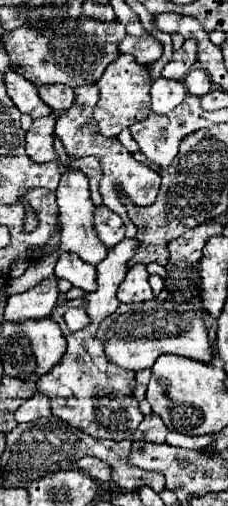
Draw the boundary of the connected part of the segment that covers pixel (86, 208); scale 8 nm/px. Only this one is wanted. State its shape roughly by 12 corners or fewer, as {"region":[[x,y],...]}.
{"region":[[68,169],[56,189],[60,251],[90,265],[108,249],[96,235],[88,179]]}

